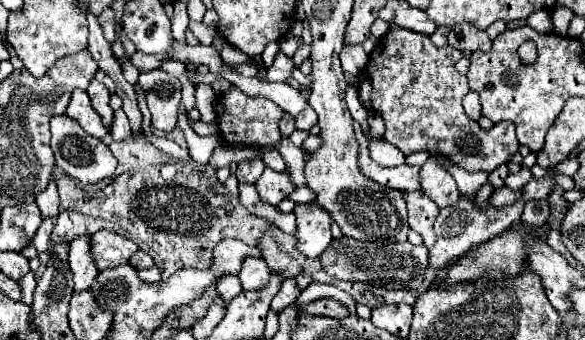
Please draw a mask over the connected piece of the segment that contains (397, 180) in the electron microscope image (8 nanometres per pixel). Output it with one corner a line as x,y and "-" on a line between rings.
353,120
354,135
360,145
360,153
358,153
358,167
362,171
364,177
390,187
390,189
402,189
402,191
416,191
420,189
418,185
418,171
420,167
412,167
412,165
398,165
398,167
382,167
378,165
368,151
369,140
363,135
361,126

